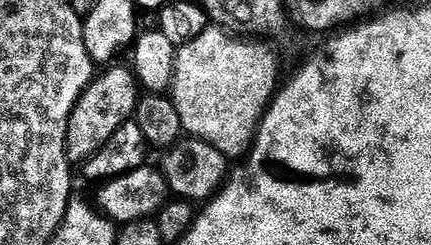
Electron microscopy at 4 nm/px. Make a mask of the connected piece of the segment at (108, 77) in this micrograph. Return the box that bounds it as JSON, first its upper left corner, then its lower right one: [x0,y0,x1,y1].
[66,64,141,164]

